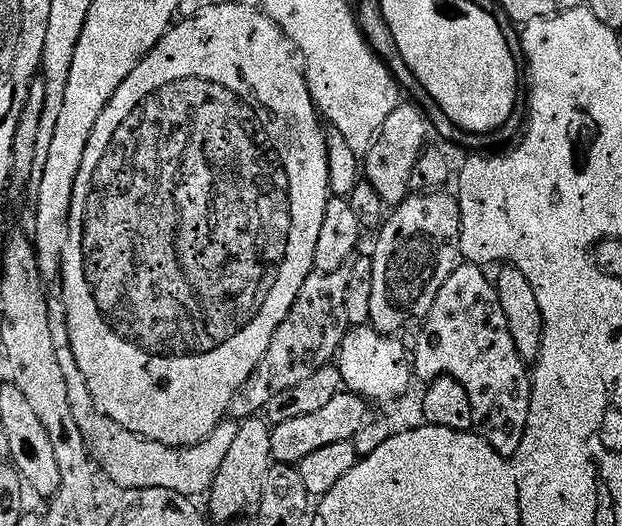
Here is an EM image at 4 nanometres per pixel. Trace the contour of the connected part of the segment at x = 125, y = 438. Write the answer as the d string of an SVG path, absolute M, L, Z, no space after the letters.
M49 298L48 312L54 353L58 357L58 366L62 368L62 374L66 376L66 393L70 397L70 409L74 409L74 421L78 421L78 429L82 429L82 437L99 470L101 467L108 474L109 481L124 491L170 489L174 493L182 493L189 497L207 496L214 485L214 477L218 477L218 469L222 469L222 461L226 461L230 449L234 446L234 437L238 437L240 423L236 421L219 423L214 433L210 433L210 437L189 447L162 445L158 441L150 441L122 429L122 425L98 413L94 397L86 385L86 377L82 377L82 369L78 369L78 361L70 345L68 318L63 298Z

